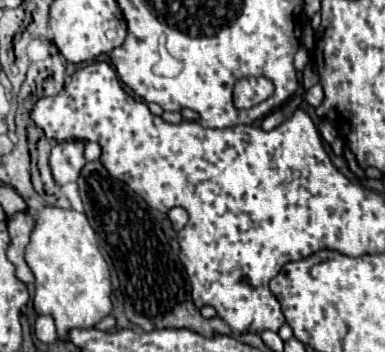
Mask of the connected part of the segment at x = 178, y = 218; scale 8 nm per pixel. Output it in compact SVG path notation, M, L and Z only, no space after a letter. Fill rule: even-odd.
M173 207L169 213L167 213L167 217L171 219L171 223L173 223L173 229L175 231L181 231L183 227L185 227L185 223L187 223L187 211L185 209L181 209L181 207Z

